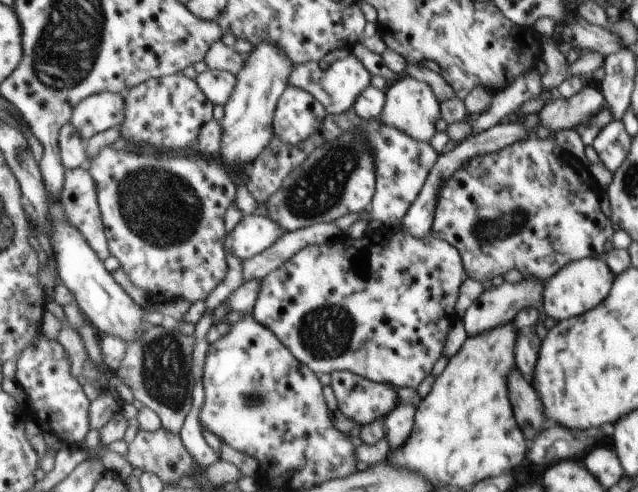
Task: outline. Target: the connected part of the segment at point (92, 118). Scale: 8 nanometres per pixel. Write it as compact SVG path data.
M104 91L90 95L74 108L71 121L84 140L102 134L125 121L125 94Z

